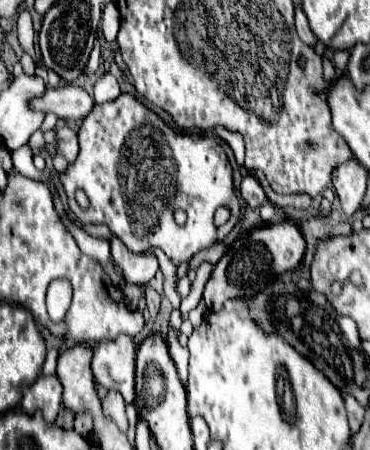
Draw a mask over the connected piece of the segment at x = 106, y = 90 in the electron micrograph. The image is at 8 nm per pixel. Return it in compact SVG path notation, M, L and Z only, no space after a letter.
M105 73L97 83L95 83L95 103L107 103L111 99L117 99L121 95L119 83L111 73Z

